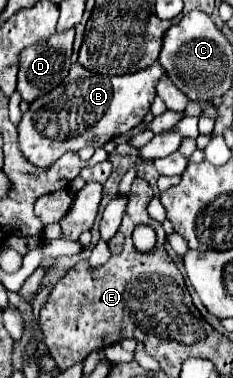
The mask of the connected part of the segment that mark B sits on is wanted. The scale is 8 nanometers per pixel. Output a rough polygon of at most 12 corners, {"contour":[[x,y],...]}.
{"contour":[[72,64],[18,124],[22,154],[46,168],[144,120],[166,72]]}

